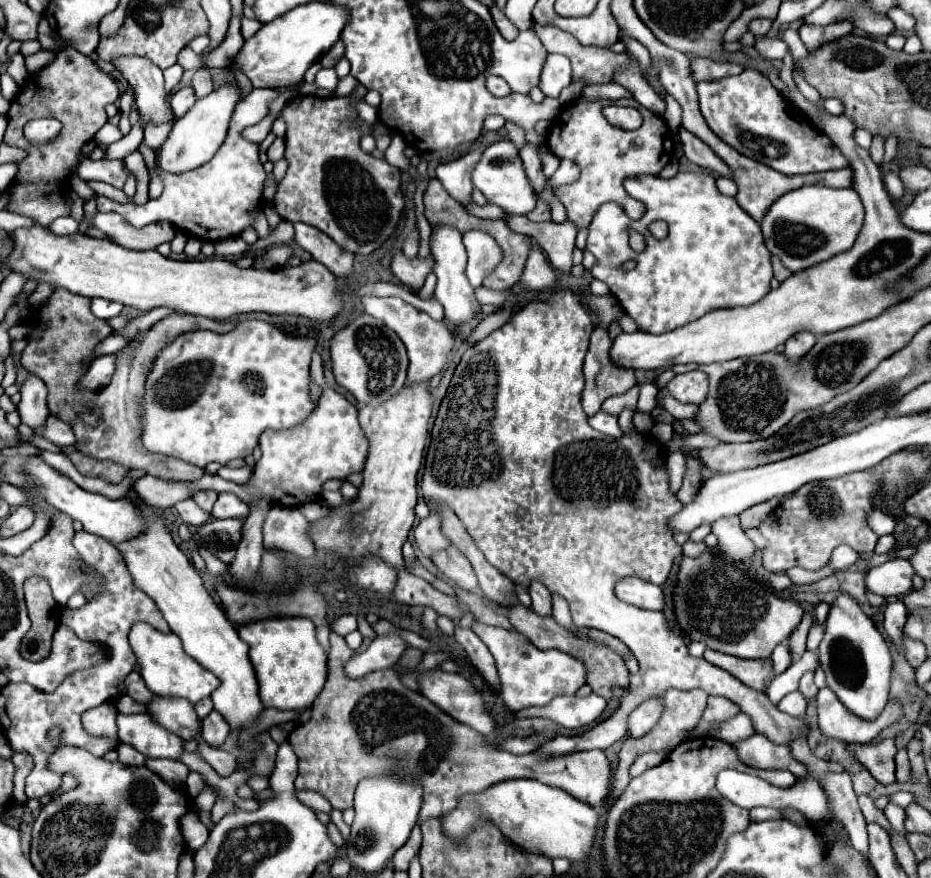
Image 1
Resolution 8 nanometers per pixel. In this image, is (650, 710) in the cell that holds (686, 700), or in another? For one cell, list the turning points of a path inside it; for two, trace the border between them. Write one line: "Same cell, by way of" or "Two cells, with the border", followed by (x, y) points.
Two cells, with the border (630, 738), (644, 737), (647, 731), (650, 731), (657, 725), (661, 715), (664, 713), (664, 701), (660, 697)

